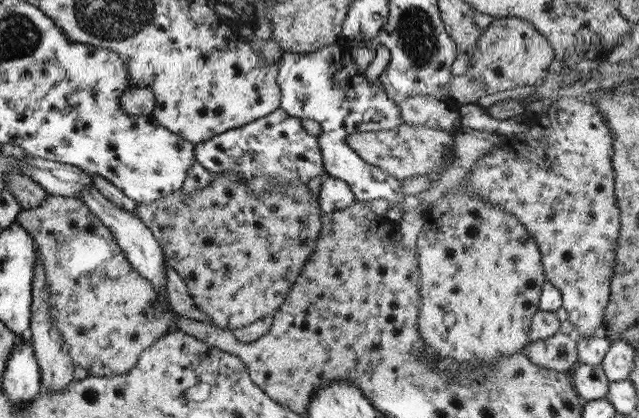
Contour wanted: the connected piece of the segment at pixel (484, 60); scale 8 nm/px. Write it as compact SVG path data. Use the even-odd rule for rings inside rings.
M518 17L493 18L484 28L470 52L466 64L466 76L484 85L486 94L508 91L512 87L532 85L546 73L555 54L545 37L538 34L528 21Z

